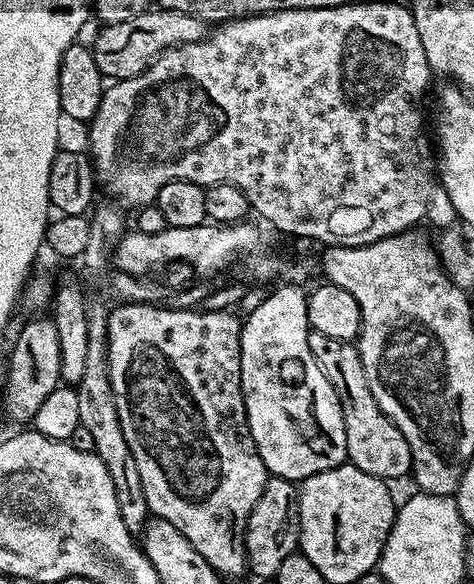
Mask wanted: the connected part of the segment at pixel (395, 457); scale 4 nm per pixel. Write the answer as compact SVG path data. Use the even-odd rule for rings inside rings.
M311 331L309 351L313 351L313 359L317 359L321 371L325 371L329 383L333 383L342 400L347 461L388 483L394 483L398 477L406 478L411 472L409 443L405 443L405 435L401 435L399 428L387 418L381 407L377 407L377 399L373 399L373 391L369 391L369 379L365 379L365 367L358 348L350 341L329 339L329 335Z

